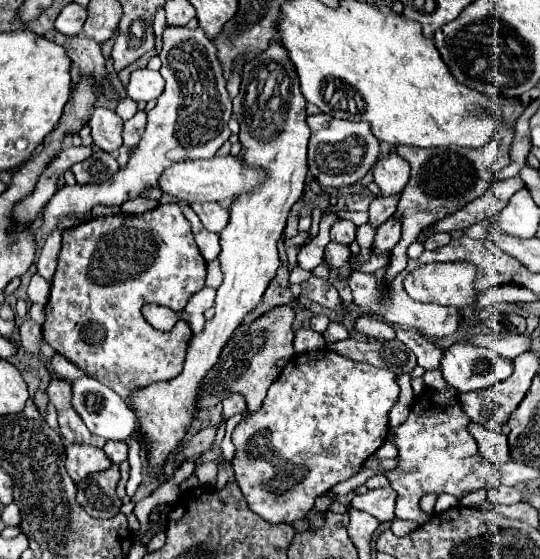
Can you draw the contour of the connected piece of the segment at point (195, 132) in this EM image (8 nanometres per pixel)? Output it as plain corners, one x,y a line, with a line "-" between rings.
166,26
162,34
162,50
158,56
162,60
160,74
166,80
166,88
158,96
156,106
148,112
146,132
142,134
136,152
130,156
128,166
124,170
118,170
118,174
108,184
76,184
60,188
44,210
42,230
46,234
56,230
58,218
64,214
86,214
96,204
120,206
128,198
138,198
146,186
158,186
158,178
168,166
180,160
212,158
218,148
230,138
228,120
232,114
232,102
226,90
222,64
216,56
216,46
212,40
208,40
204,30

